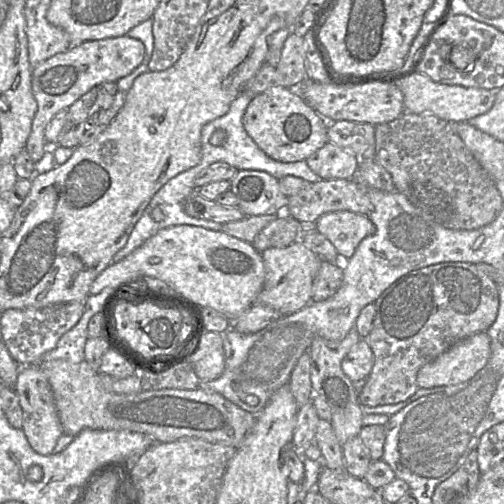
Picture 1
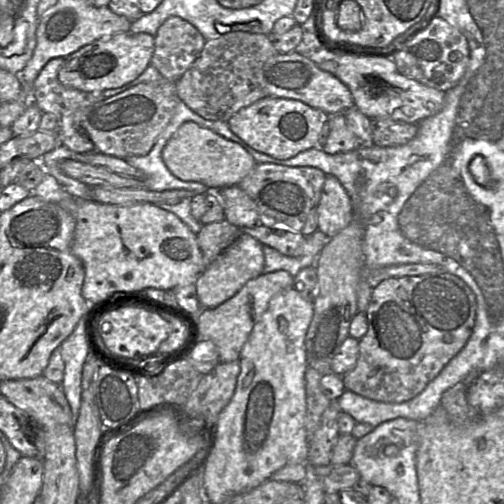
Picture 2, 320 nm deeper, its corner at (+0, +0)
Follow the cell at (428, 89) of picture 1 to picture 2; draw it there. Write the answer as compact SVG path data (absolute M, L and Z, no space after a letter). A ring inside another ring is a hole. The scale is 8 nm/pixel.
M322 46L317 50L304 51L320 69L331 73L350 90L354 107L369 118L388 118L407 123L419 123L438 113L444 106L445 91L426 86L402 75L393 61Z

